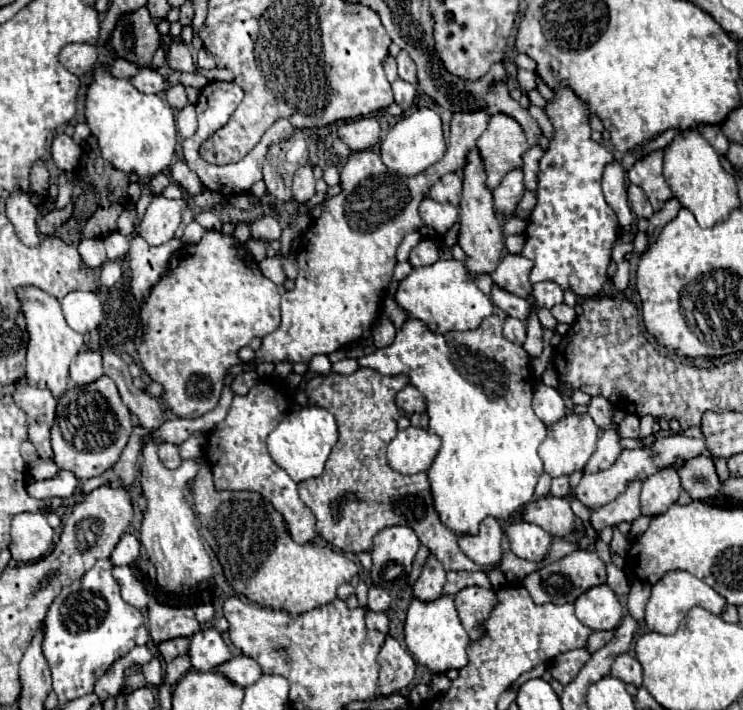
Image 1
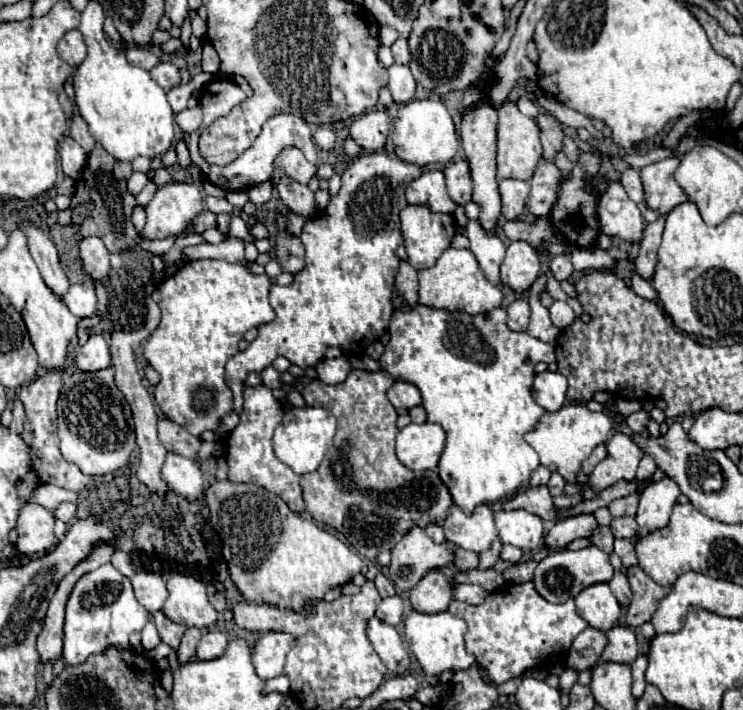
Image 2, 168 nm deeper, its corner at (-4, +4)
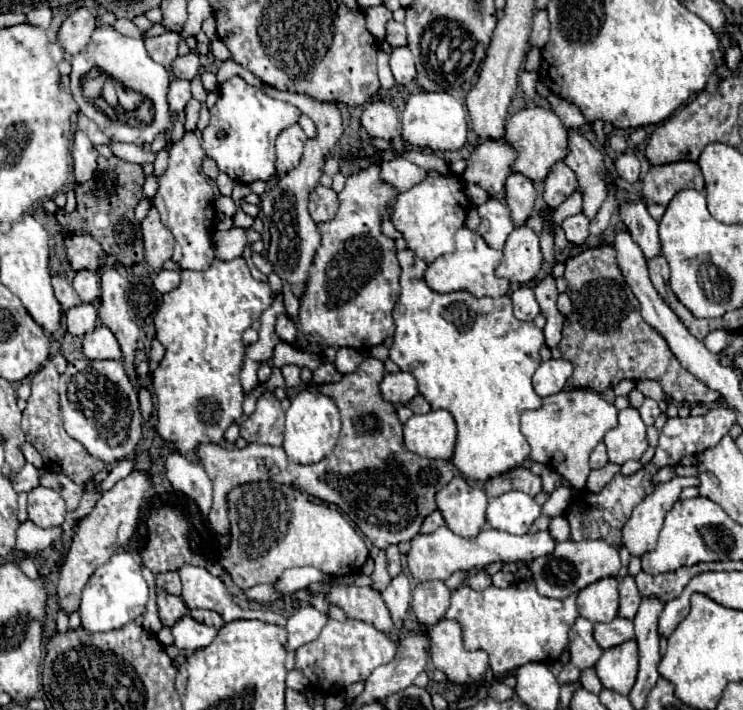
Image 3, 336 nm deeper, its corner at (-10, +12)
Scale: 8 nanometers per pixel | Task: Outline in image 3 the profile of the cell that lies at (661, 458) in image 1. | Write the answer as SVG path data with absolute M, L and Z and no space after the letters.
M626 408L618 412L618 426L604 436L608 446L608 462L624 464L626 460L640 460L648 448L646 424L642 422L636 408Z

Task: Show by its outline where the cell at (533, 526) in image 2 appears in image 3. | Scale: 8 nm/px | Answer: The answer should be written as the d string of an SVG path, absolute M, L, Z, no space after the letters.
M506 492L490 500L486 510L488 526L508 534L526 534L534 520L542 514L542 506L524 492Z

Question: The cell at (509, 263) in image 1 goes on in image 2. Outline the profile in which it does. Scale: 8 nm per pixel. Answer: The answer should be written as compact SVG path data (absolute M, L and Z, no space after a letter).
M512 242L500 266L500 280L516 294L526 292L540 274L540 256L528 242Z

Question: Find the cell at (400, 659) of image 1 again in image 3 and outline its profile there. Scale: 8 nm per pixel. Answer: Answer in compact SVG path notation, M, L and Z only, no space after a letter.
M320 584L308 586L312 592L326 592L330 598L330 604L340 606L348 618L356 618L362 622L372 624L376 630L384 632L386 636L392 634L394 624L390 618L390 612L382 600L382 596L372 588L358 588L358 586L346 586L346 584L334 584L328 590L324 590Z

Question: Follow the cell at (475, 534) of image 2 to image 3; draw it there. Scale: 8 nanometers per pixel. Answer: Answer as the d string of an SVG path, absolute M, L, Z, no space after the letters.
M456 476L436 494L436 502L454 534L474 538L480 534L480 530L484 530L488 496L480 486Z

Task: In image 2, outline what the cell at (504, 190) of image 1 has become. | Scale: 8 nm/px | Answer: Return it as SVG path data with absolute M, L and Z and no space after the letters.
M502 180L500 182L500 194L502 194L502 214L506 220L516 220L522 216L526 198L530 194L530 182L524 180Z

